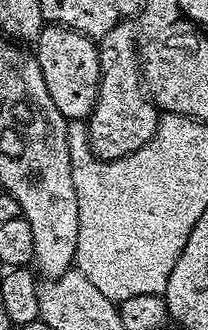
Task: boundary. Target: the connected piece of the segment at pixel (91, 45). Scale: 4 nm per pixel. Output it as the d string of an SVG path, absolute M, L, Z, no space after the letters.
M51 24L39 31L33 42L33 55L41 66L41 78L45 78L45 90L49 90L53 106L61 110L68 122L86 121L95 108L99 93L99 49L96 41L71 28Z

